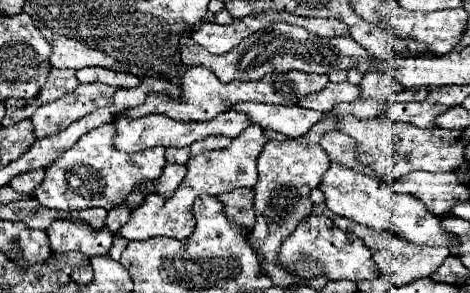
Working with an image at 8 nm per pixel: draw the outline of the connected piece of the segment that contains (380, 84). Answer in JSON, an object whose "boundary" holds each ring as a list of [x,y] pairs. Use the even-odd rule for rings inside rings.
{"boundary":[[[368,72],[360,82],[358,100],[350,104],[338,104],[338,108],[332,108],[330,112],[334,112],[336,116],[342,116],[342,112],[350,112],[350,116],[358,116],[362,120],[374,118],[388,104],[388,96],[400,90],[404,90],[402,84],[398,84],[398,80],[390,76],[390,72]]]}

